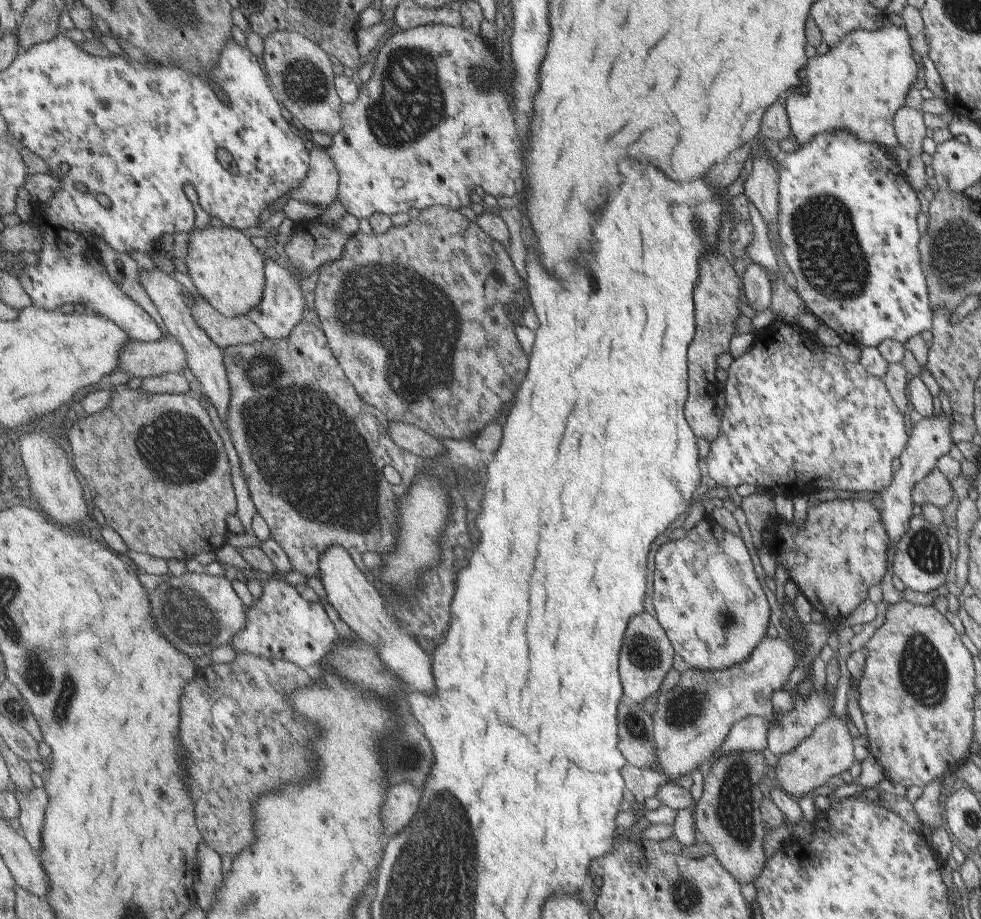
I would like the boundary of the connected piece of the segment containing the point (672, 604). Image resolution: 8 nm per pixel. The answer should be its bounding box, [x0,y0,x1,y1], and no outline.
[651,516,769,671]

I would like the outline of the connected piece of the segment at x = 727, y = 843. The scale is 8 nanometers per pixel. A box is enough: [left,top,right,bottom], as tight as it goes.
[694,753,768,885]

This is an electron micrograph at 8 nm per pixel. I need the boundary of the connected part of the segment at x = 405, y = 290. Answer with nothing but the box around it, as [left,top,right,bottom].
[315,205,527,438]

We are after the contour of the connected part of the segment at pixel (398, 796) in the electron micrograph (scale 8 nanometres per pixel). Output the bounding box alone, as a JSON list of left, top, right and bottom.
[383,782,419,836]

